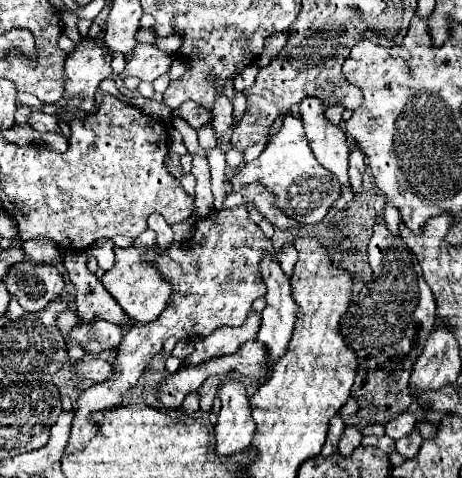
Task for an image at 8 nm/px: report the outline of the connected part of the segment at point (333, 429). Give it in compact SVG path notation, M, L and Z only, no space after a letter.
M336 415L334 419L330 419L328 439L326 439L324 447L322 447L322 453L332 453L332 451L336 449L336 445L338 445L338 439L340 439L342 431L344 431L344 421L342 421L342 417L340 417L340 415Z

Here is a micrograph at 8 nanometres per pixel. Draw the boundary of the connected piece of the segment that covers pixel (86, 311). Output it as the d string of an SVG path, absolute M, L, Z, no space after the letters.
M78 251L66 253L64 255L64 267L68 271L68 275L70 275L70 281L74 283L74 289L76 289L76 301L74 303L76 303L78 323L90 323L94 317L100 317L116 324L133 323L133 320L124 313L124 309L120 305L116 305L116 301L112 299L112 295L106 293L106 289L100 283L100 279L86 269L86 257L84 257L84 253L78 253Z

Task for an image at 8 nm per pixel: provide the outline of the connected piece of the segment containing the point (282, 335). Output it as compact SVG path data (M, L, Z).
M266 253L260 261L260 273L262 273L262 281L268 287L268 293L264 295L266 299L266 309L262 311L262 327L258 331L258 341L262 341L268 349L270 349L270 365L286 351L286 345L292 337L294 331L294 323L298 319L298 303L292 297L292 277L288 277L282 267L280 261L276 259L276 255Z

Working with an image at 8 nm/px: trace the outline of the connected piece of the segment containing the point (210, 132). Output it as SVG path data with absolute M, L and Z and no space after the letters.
M206 125L206 127L200 127L198 129L198 141L200 141L200 147L204 151L210 151L212 147L218 145L218 137L216 137L212 125Z

